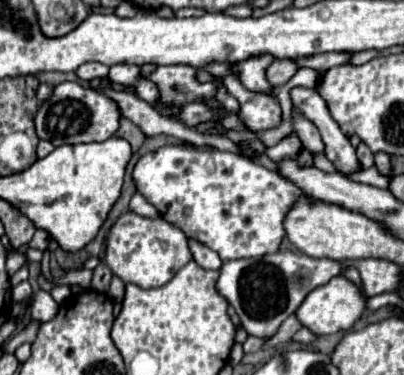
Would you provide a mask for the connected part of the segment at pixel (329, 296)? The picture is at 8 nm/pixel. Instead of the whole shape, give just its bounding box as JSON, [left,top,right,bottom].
[296,276,368,336]

